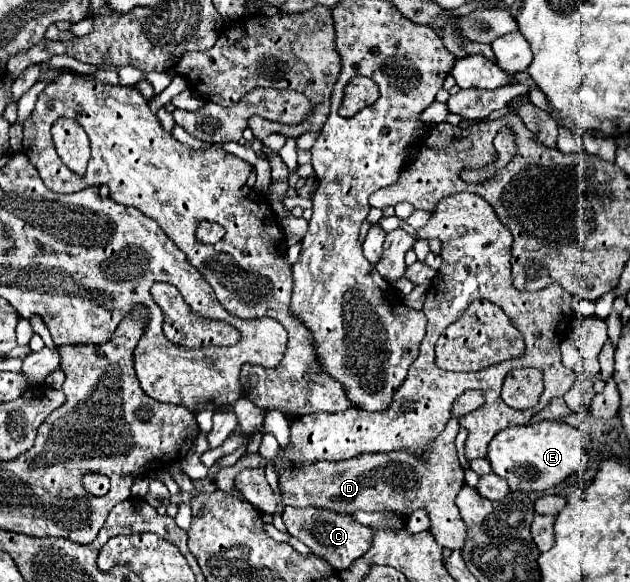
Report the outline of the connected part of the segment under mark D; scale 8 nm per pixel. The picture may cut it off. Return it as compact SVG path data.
M468 390L454 402L452 417L425 461L409 457L407 453L363 453L347 461L315 461L307 465L289 465L277 461L279 491L285 505L291 507L321 507L331 513L355 513L355 511L393 511L411 515L417 509L425 509L429 517L429 533L437 545L457 551L465 545L467 525L463 523L455 497L465 485L465 475L459 465L455 437L459 433L459 418L484 404L483 393Z

